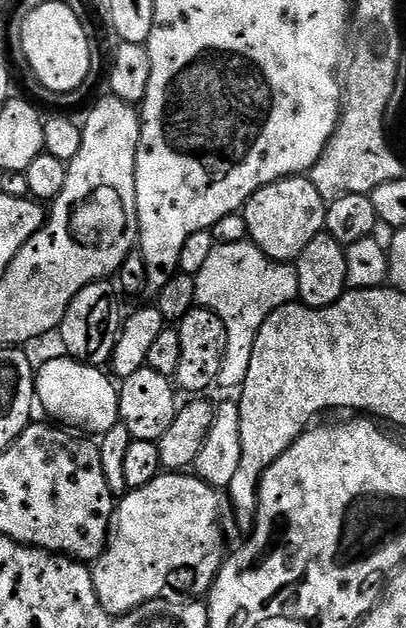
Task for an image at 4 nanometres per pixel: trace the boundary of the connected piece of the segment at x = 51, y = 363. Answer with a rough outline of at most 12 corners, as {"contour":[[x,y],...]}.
{"contour":[[67,355],[36,369],[36,399],[84,435],[121,424],[117,382]]}

